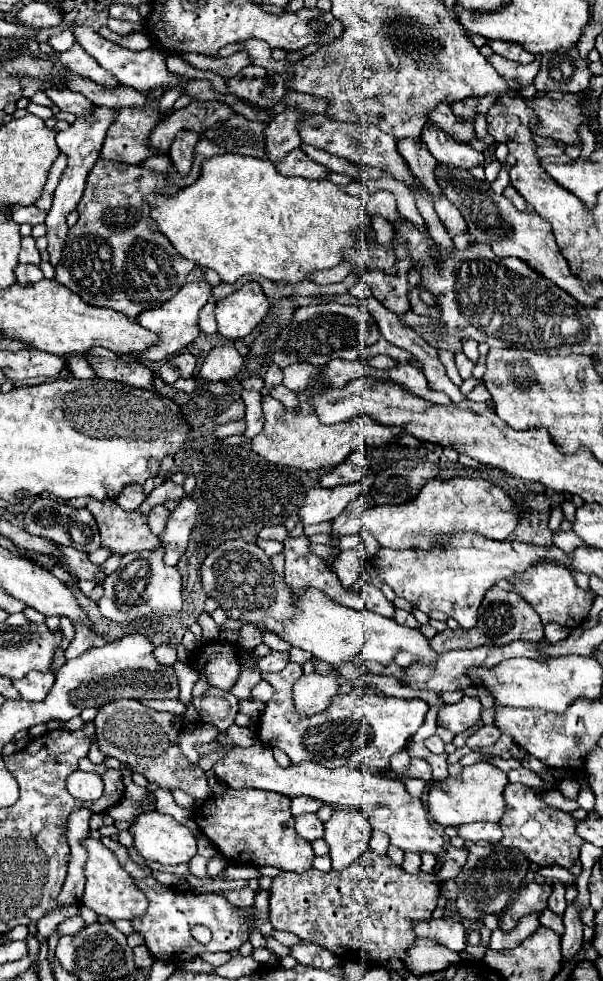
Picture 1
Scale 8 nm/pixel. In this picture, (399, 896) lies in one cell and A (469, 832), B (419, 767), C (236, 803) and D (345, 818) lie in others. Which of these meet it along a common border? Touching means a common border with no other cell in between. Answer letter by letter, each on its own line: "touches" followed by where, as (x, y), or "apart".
A: apart
B: apart
C: touches (296, 871)
D: touches (350, 863)

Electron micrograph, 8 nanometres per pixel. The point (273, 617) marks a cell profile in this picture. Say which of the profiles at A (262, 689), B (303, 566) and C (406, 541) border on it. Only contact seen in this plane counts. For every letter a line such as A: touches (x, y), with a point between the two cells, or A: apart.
A: apart
B: touches (323, 593)
C: apart

